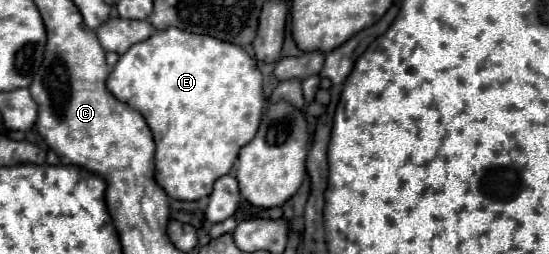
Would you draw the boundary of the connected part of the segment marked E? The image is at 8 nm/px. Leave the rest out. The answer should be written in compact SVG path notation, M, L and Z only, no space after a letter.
M167 27L163 31L157 31L153 33L147 41L141 41L141 43L135 43L127 53L123 53L117 61L117 65L113 67L113 71L109 73L107 77L107 89L121 101L125 101L127 105L131 105L133 109L137 109L147 125L151 127L153 135L155 135L155 145L157 145L157 153L155 153L155 167L157 167L157 181L159 185L165 189L165 193L173 199L181 199L181 201L199 201L207 195L211 195L213 191L213 183L221 177L221 175L227 175L239 155L239 149L251 141L251 137L255 137L257 133L257 127L259 127L259 121L261 121L261 115L263 115L263 75L257 67L257 61L253 57L249 57L249 53L245 53L243 47L235 45L235 43L227 43L227 41L219 41L215 37L209 37L209 35L195 35L195 33L187 33L187 31L181 31L177 27Z

